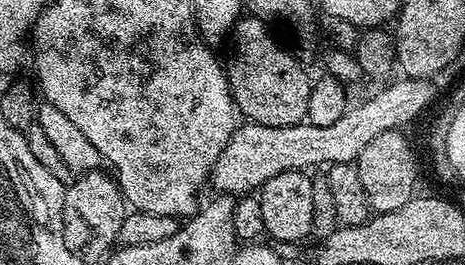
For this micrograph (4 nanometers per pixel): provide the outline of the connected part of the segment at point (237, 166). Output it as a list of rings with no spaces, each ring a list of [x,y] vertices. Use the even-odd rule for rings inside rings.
[[[398,79],[381,86],[384,88],[377,95],[370,96],[365,103],[357,107],[349,106],[334,125],[320,128],[305,121],[289,127],[271,127],[241,122],[230,137],[226,149],[222,149],[218,161],[214,161],[210,187],[216,193],[244,197],[263,187],[266,181],[270,181],[270,177],[278,177],[278,173],[309,169],[315,163],[331,165],[353,162],[362,153],[362,149],[370,145],[375,135],[407,128],[407,123],[414,122],[427,109],[432,99],[433,84],[427,79]]]

